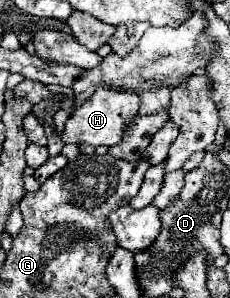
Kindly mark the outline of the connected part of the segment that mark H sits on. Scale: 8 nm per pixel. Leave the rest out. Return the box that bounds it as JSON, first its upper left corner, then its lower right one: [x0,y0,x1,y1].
[63,86,139,146]

